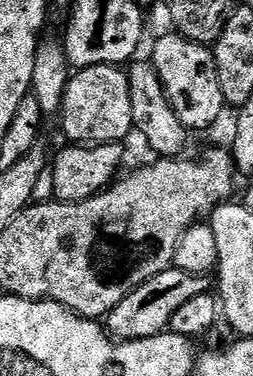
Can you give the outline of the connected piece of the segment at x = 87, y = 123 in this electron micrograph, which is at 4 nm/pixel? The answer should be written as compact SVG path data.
M100 64L74 71L63 94L59 113L66 141L75 144L116 144L134 131L131 120L131 92L126 73L120 67Z

